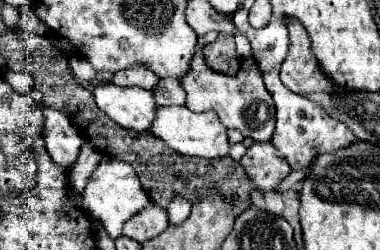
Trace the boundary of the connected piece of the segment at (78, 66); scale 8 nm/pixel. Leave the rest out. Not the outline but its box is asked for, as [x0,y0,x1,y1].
[69,56,112,83]

